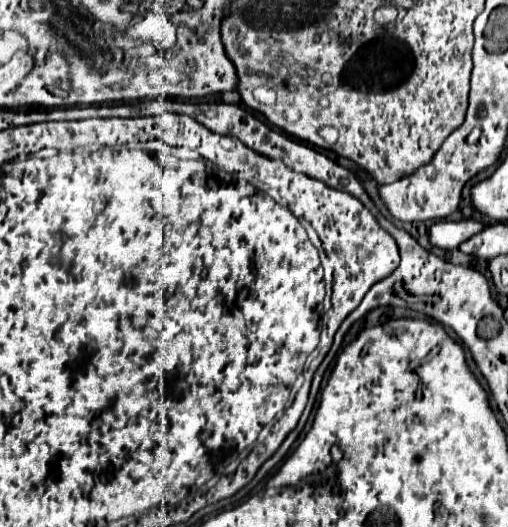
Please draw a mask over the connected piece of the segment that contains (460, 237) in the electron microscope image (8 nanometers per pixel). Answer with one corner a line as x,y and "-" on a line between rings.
462,219
462,221
438,221
430,229
430,241
432,245
440,249
456,249
460,243
470,239
472,235
480,233
484,225
474,219

